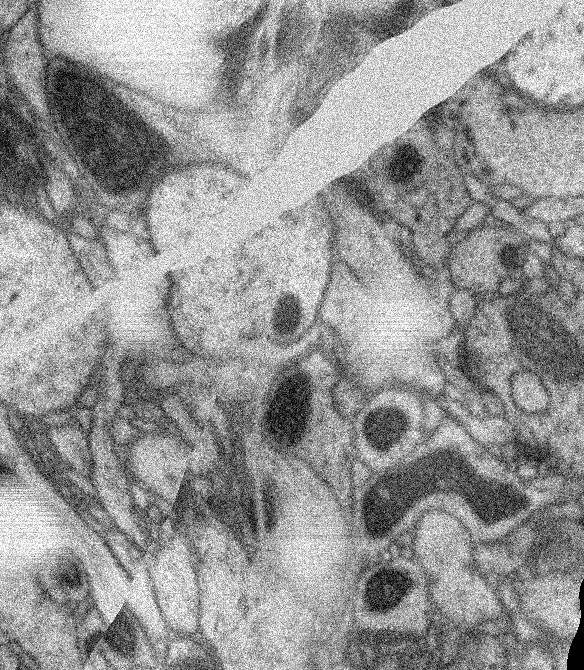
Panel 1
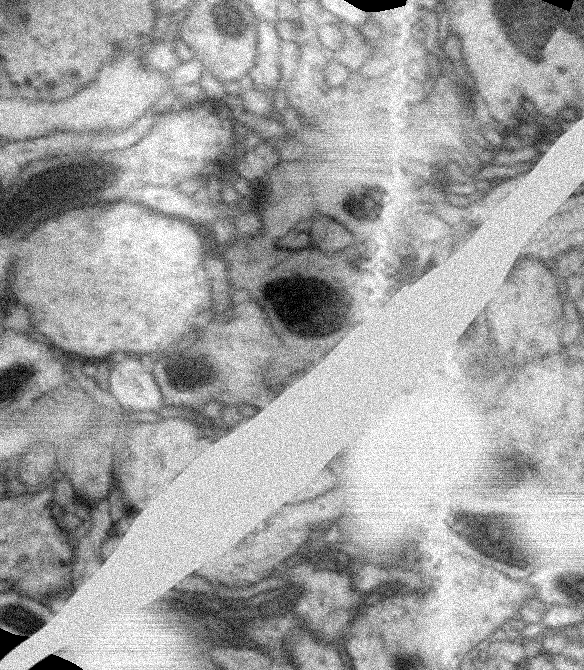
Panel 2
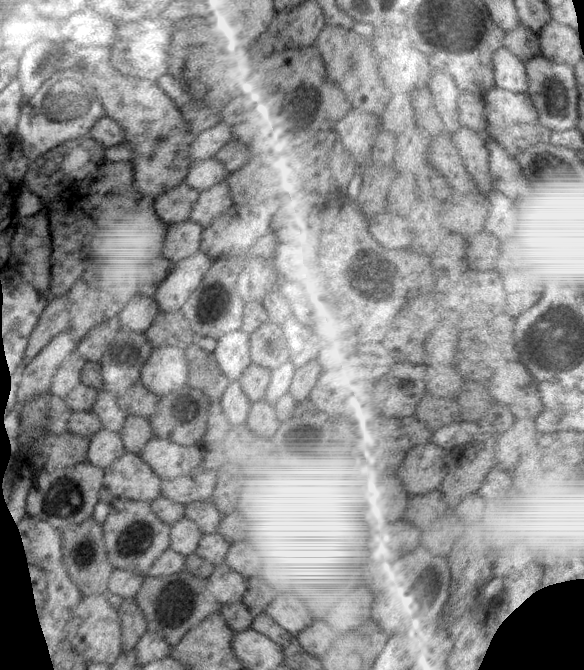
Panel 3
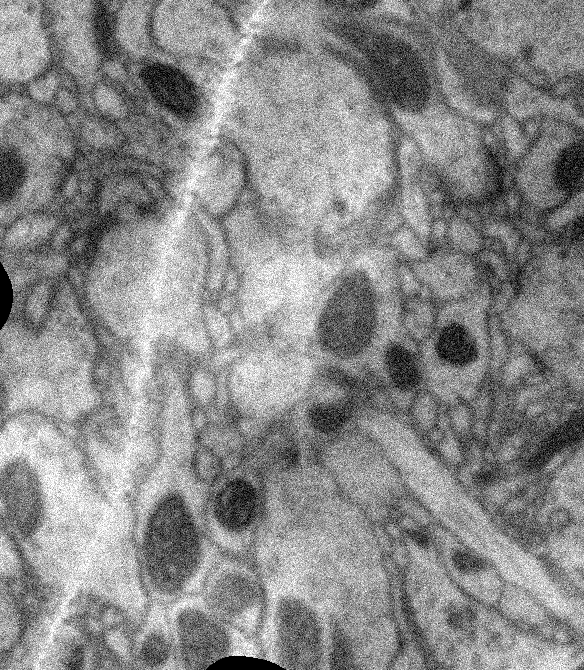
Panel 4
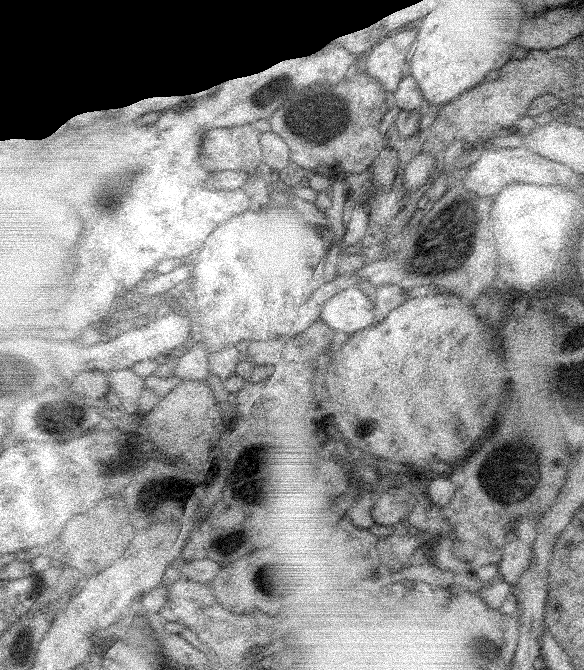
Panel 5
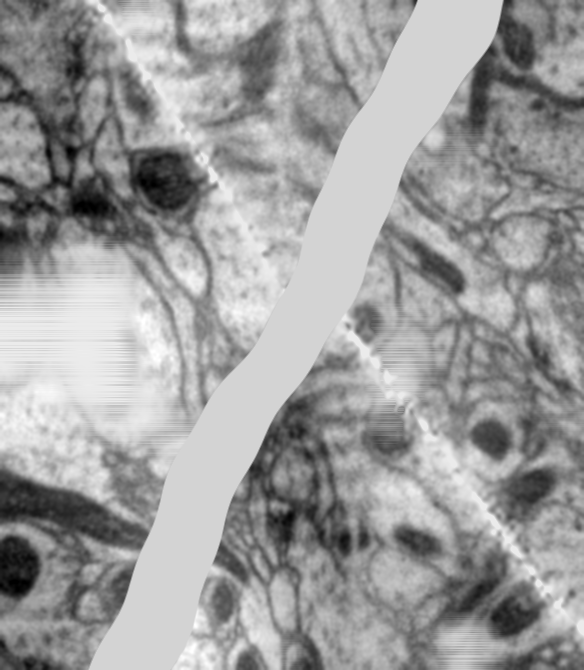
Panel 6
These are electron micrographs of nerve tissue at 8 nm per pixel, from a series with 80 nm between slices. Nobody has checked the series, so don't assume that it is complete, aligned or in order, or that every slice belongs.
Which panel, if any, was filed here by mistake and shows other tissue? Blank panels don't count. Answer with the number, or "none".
3

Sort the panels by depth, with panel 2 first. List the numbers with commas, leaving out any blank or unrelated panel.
2, 4, 5, 1, 6

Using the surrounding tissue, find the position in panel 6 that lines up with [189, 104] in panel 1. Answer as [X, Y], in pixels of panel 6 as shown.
[212, 119]

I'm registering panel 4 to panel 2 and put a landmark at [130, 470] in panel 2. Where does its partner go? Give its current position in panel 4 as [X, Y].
[139, 238]

